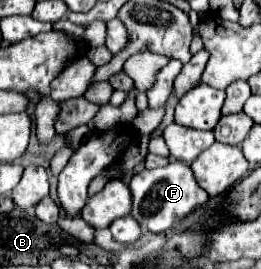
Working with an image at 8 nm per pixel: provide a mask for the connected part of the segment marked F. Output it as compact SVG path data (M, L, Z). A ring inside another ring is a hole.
M172 160L164 168L154 168L154 170L142 168L140 172L136 172L132 176L130 190L132 190L132 198L134 198L130 214L150 232L164 232L168 228L174 228L192 210L196 210L208 202L208 194L196 184L190 166L184 162L178 162L178 160Z

